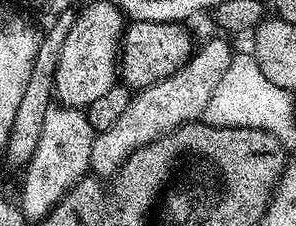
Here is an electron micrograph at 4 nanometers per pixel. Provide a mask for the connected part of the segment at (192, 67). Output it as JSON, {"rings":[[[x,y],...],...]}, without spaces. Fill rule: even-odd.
{"rings":[[[220,38],[209,39],[202,47],[200,44],[183,66],[163,81],[140,88],[130,98],[127,109],[123,109],[121,116],[115,120],[115,125],[94,134],[89,158],[94,176],[108,177],[116,174],[133,151],[179,129],[184,123],[192,123],[202,118],[212,93],[218,88],[223,73],[227,72],[227,67],[235,56],[235,50],[229,44],[232,42],[228,38]]]}

